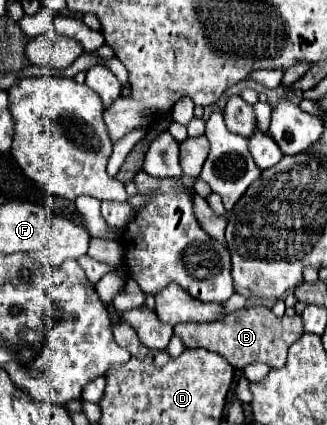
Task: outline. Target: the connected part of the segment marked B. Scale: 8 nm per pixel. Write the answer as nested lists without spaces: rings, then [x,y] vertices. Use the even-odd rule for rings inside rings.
[[[252,307],[228,313],[216,323],[178,323],[174,325],[174,333],[184,341],[188,349],[208,349],[212,353],[222,355],[234,369],[242,371],[252,363],[266,363],[272,369],[280,369],[286,363],[288,347],[300,339],[302,323],[300,315],[294,317],[276,317],[268,307]]]

